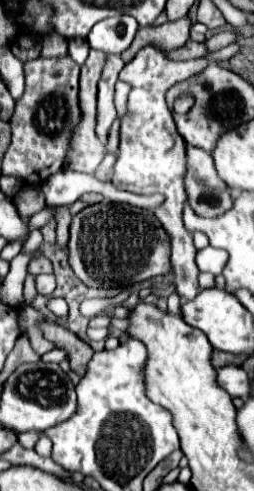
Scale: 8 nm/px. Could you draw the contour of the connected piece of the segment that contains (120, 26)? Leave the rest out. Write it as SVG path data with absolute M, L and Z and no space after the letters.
M113 16L93 26L87 36L87 42L91 48L101 50L105 54L121 54L127 46L131 46L137 28L137 20L133 20L131 16Z

